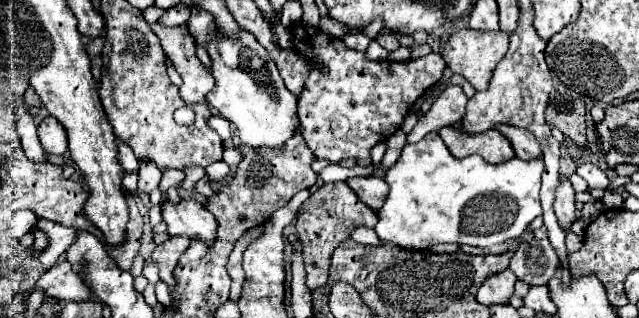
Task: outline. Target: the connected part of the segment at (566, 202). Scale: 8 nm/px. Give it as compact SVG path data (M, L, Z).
M568 177L560 179L560 185L556 189L556 199L554 199L554 211L558 217L558 223L564 231L570 231L572 223L576 221L574 217L574 189L570 185Z

